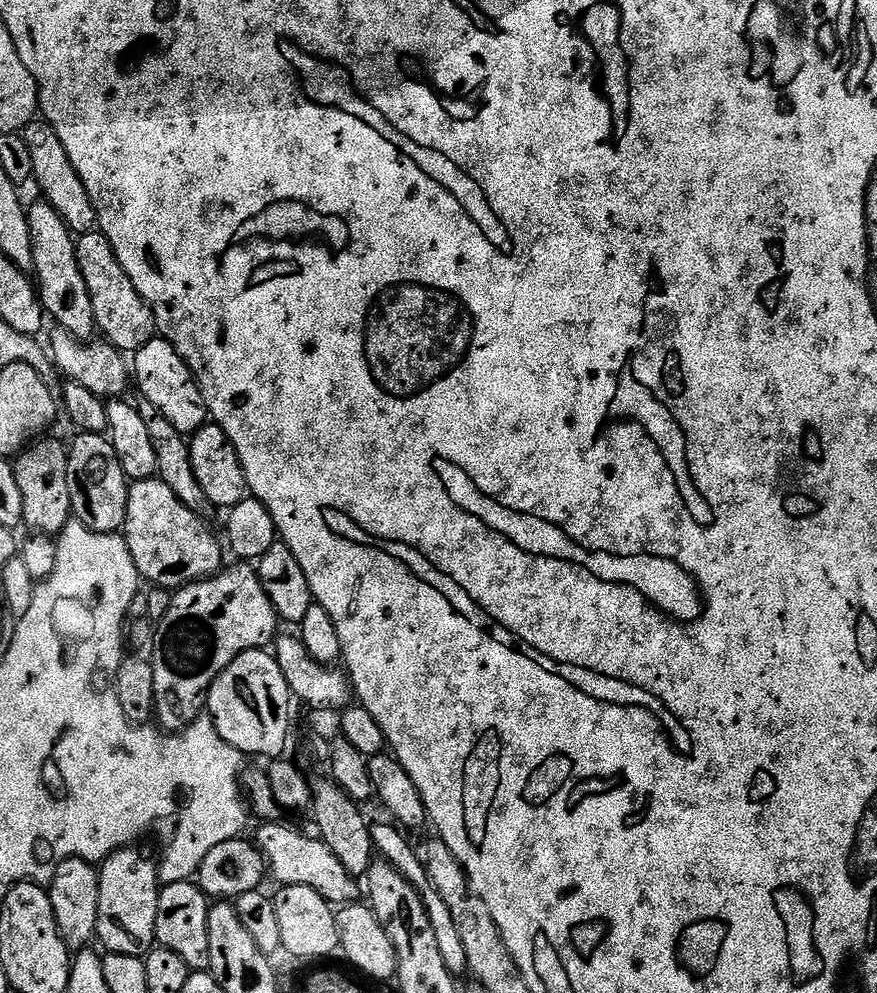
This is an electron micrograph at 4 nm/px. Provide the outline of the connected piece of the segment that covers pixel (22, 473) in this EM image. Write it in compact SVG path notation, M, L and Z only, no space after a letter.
M40 438L15 457L18 486L22 490L23 527L37 536L57 537L73 519L68 481L68 444L60 440Z

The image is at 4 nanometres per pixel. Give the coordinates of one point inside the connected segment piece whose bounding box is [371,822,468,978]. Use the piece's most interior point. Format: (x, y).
(388, 841)

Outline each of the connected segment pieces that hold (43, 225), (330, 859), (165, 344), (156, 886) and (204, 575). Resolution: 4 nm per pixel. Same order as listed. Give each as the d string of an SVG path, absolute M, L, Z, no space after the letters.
M47 201L38 202L28 208L28 221L31 230L31 246L34 251L33 271L40 303L45 313L51 319L53 317L63 331L79 340L91 341L98 329L86 280L78 268L74 234L65 226L61 216Z
M264 822L259 826L254 843L259 848L260 853L264 855L267 871L277 880L277 885L283 886L310 886L310 890L318 890L322 898L326 898L328 903L333 906L343 906L346 904L355 904L361 899L362 888L358 885L357 877L352 876L334 858L332 851L325 846L323 840L314 841L306 838L300 830L296 828L287 828L281 822Z
M157 338L146 342L131 357L130 368L134 373L134 384L140 387L140 396L149 400L161 411L164 418L183 434L197 432L209 423L208 407L202 398L202 390L195 376L188 369L183 356L177 354L168 340Z
M129 846L121 848L113 856L109 856L107 860L99 865L98 871L100 876L100 893L98 894L98 920L96 935L99 943L105 944L105 949L108 952L117 952L118 954L130 954L131 956L144 956L152 951L156 944L156 919L158 918L158 898L160 897L160 889L162 887L160 882L160 873L158 871L157 861L152 861L150 857L144 852L139 852L139 847Z
M159 478L133 480L128 485L128 505L126 506L126 522L122 535L130 550L130 558L134 558L134 566L140 571L149 585L169 590L179 590L186 584L195 584L198 580L207 580L221 571L225 563L224 552L220 549L222 540L208 529L209 521L193 510L187 509L179 501L173 490Z

